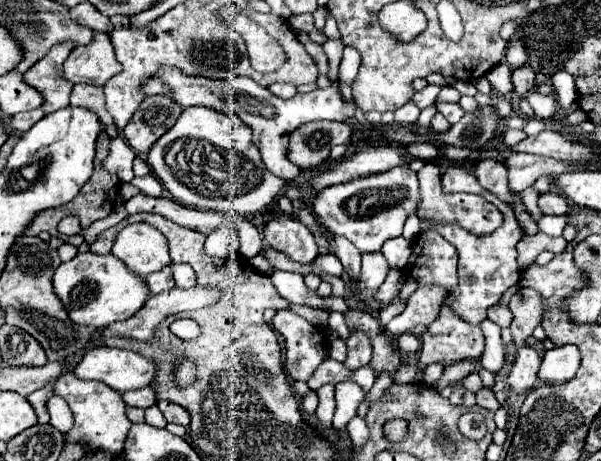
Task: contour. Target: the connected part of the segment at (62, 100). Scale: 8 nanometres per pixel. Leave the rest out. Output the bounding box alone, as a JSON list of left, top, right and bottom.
[24,44,74,114]

